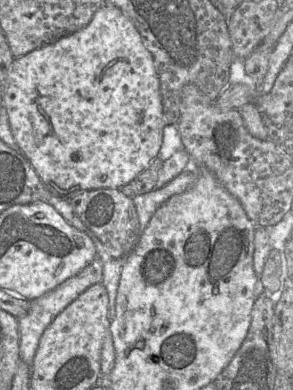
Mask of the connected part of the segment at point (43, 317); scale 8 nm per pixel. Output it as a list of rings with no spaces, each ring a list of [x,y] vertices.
[[[95,258],[85,269],[75,276],[61,283],[55,289],[49,291],[43,296],[30,301],[30,307],[26,315],[17,318],[19,327],[19,347],[21,360],[31,366],[39,340],[44,330],[62,312],[71,302],[73,302],[87,288],[102,282],[103,263],[100,258]]]

